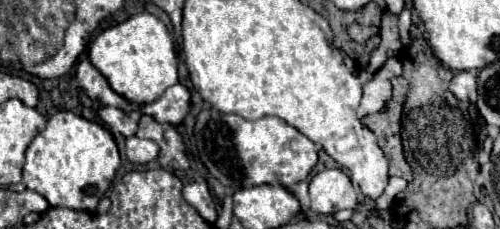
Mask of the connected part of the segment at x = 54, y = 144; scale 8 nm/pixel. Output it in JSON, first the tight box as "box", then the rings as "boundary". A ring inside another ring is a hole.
{"box":[22,111,120,213],"boundary":[[[60,111],[48,119],[46,129],[28,145],[22,181],[28,189],[40,193],[50,207],[68,207],[94,213],[98,201],[106,197],[118,165],[120,153],[112,133],[106,127],[82,119],[70,111]]]}

